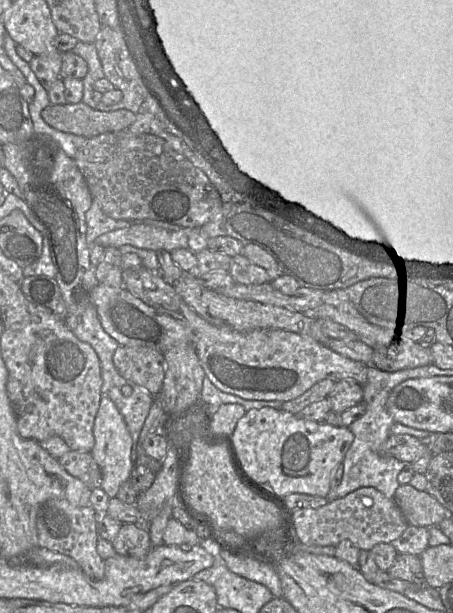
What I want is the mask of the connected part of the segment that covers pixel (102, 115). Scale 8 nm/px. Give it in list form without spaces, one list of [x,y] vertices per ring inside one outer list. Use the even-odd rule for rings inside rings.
[[[84,102],[51,104],[42,111],[41,116],[49,126],[61,132],[87,138],[125,130],[136,119],[135,115],[128,110],[102,112]]]

